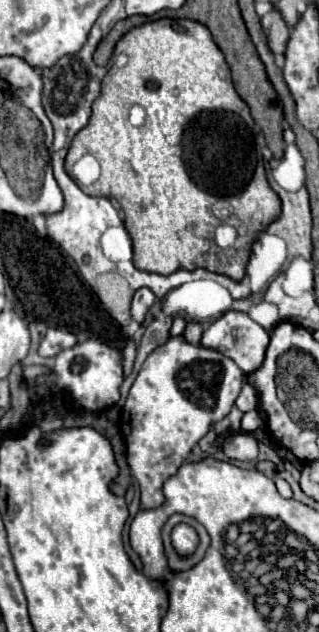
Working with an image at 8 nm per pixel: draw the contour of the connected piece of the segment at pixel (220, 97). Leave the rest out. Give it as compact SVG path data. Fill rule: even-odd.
M163 18L145 22L143 26L129 30L117 42L111 68L101 82L101 96L93 102L89 124L71 140L65 158L65 172L71 174L85 194L105 196L119 202L125 214L125 224L123 222L121 225L125 225L133 240L133 261L115 263L119 264L121 270L127 266L135 268L135 264L139 270L167 276L175 270L205 268L209 272L241 280L246 274L253 242L273 220L281 216L281 200L269 186L263 162L255 150L255 124L249 108L235 92L229 66L213 42L211 32L193 20ZM121 54L127 58L127 62L117 66L115 62ZM135 104L143 106L147 112L145 124L139 128L131 126L129 122L129 110ZM86 176L99 176L99 180L86 186ZM219 200L225 200L233 210L229 218L239 232L233 248L219 248L213 240L215 228L223 224L223 220L213 214L213 206Z

